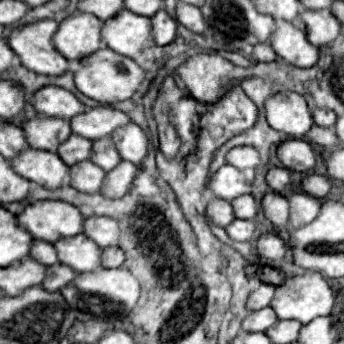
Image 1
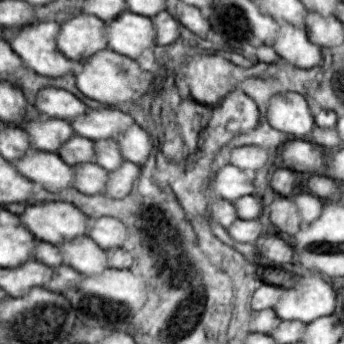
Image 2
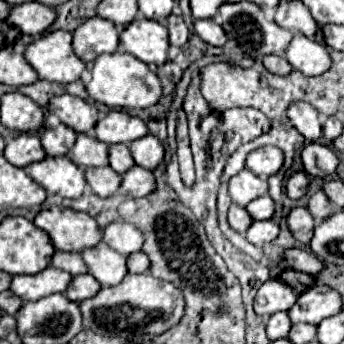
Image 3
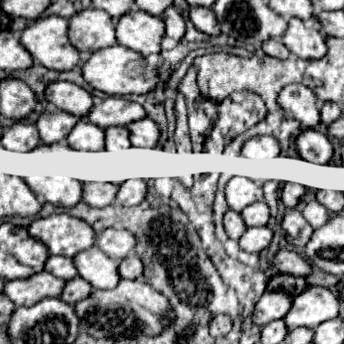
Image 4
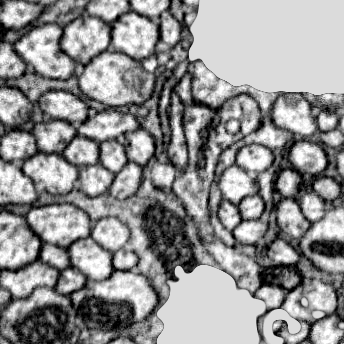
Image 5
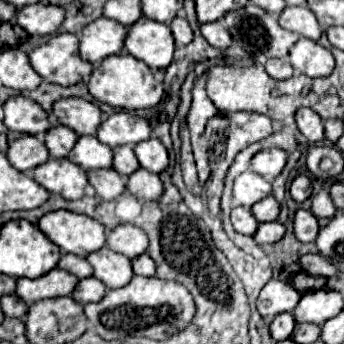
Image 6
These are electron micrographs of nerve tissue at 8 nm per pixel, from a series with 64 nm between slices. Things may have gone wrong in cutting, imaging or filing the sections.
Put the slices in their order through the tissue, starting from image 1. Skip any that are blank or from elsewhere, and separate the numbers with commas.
1, 2, 5, 4, 3, 6

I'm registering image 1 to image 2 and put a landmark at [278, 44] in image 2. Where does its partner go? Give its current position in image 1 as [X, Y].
[278, 44]

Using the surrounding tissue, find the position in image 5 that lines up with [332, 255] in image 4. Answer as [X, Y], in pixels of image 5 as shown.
[332, 249]

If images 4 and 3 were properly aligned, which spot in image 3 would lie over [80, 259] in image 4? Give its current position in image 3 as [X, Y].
[80, 251]

